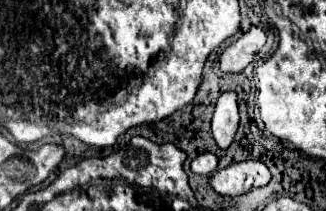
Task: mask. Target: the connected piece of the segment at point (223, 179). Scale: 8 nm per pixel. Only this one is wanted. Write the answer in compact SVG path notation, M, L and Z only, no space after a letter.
M240 161L210 175L210 187L220 195L242 195L254 187L264 187L270 171L262 161Z

